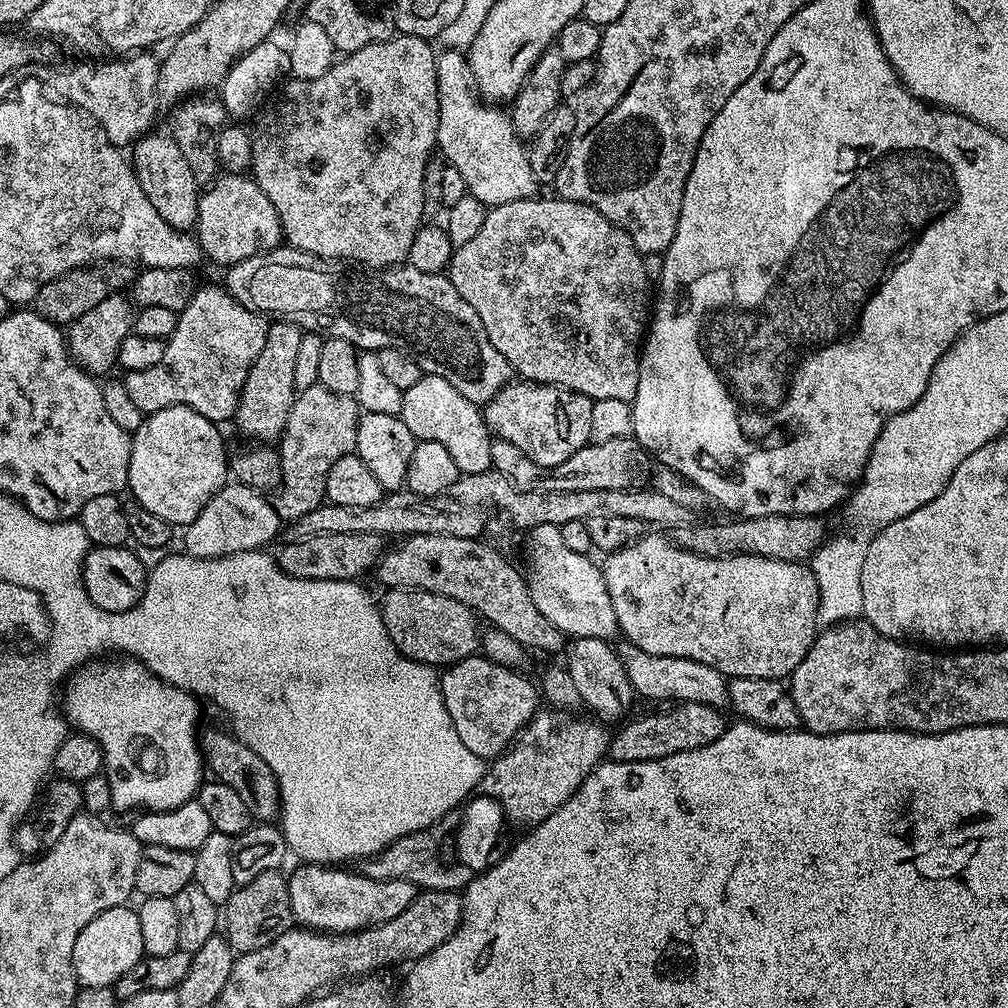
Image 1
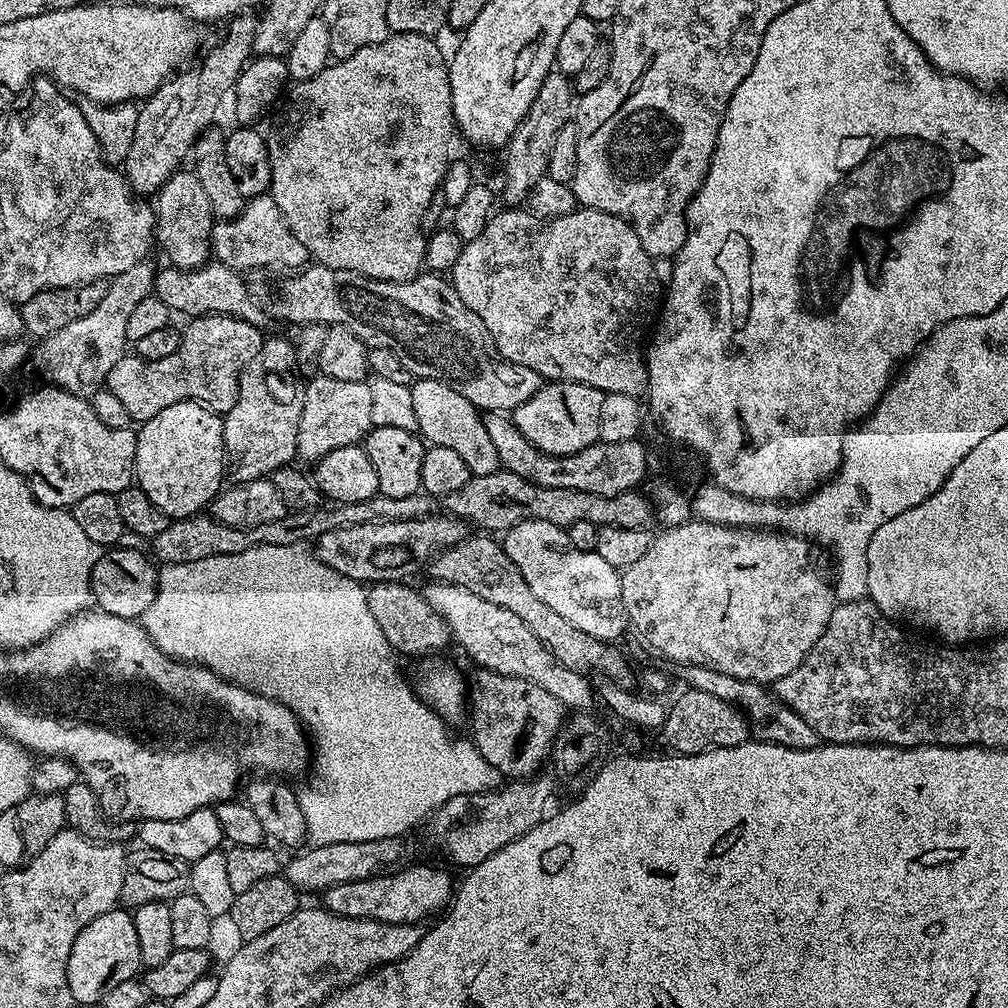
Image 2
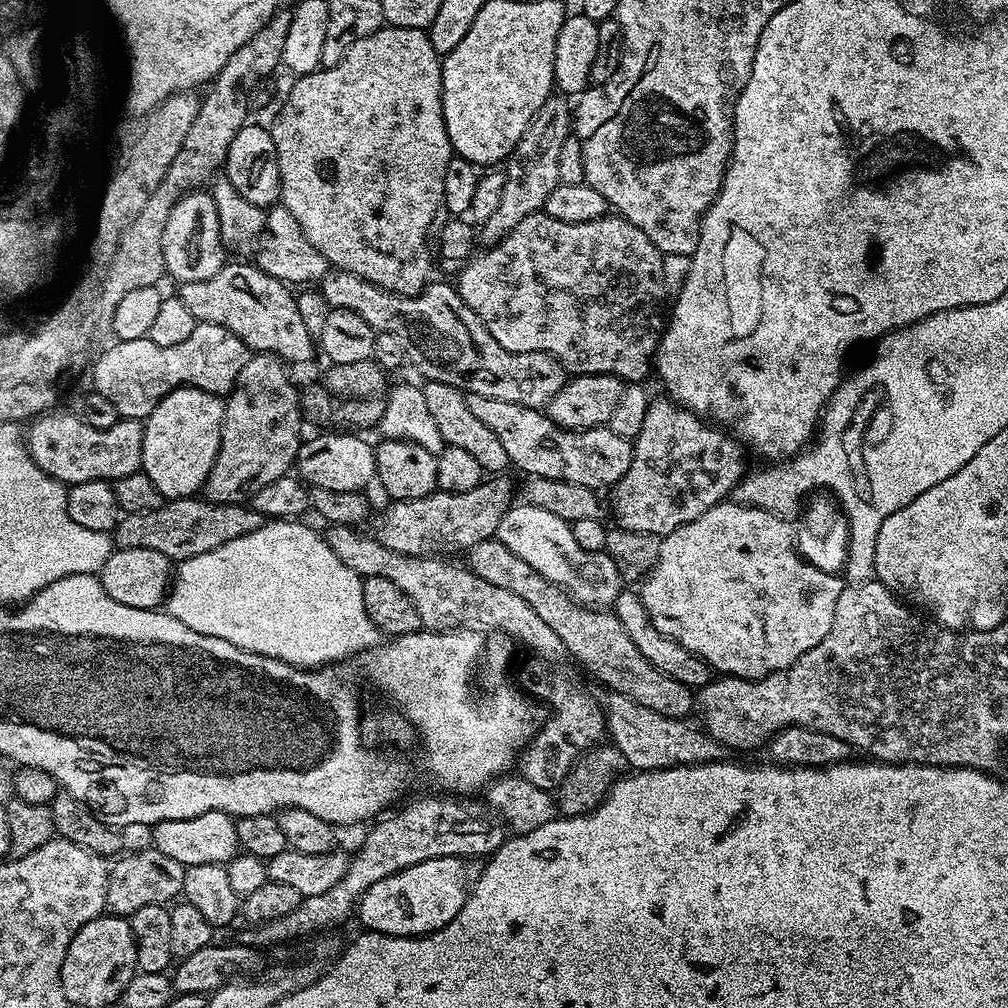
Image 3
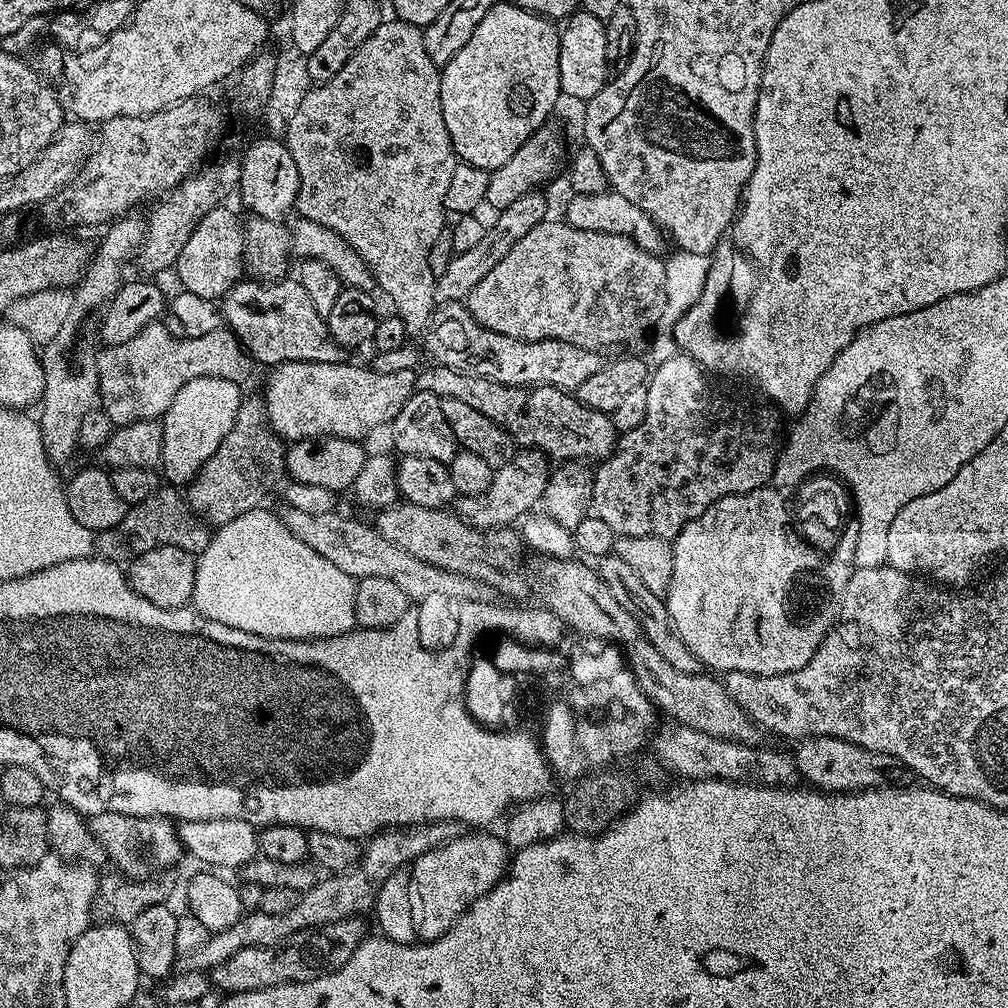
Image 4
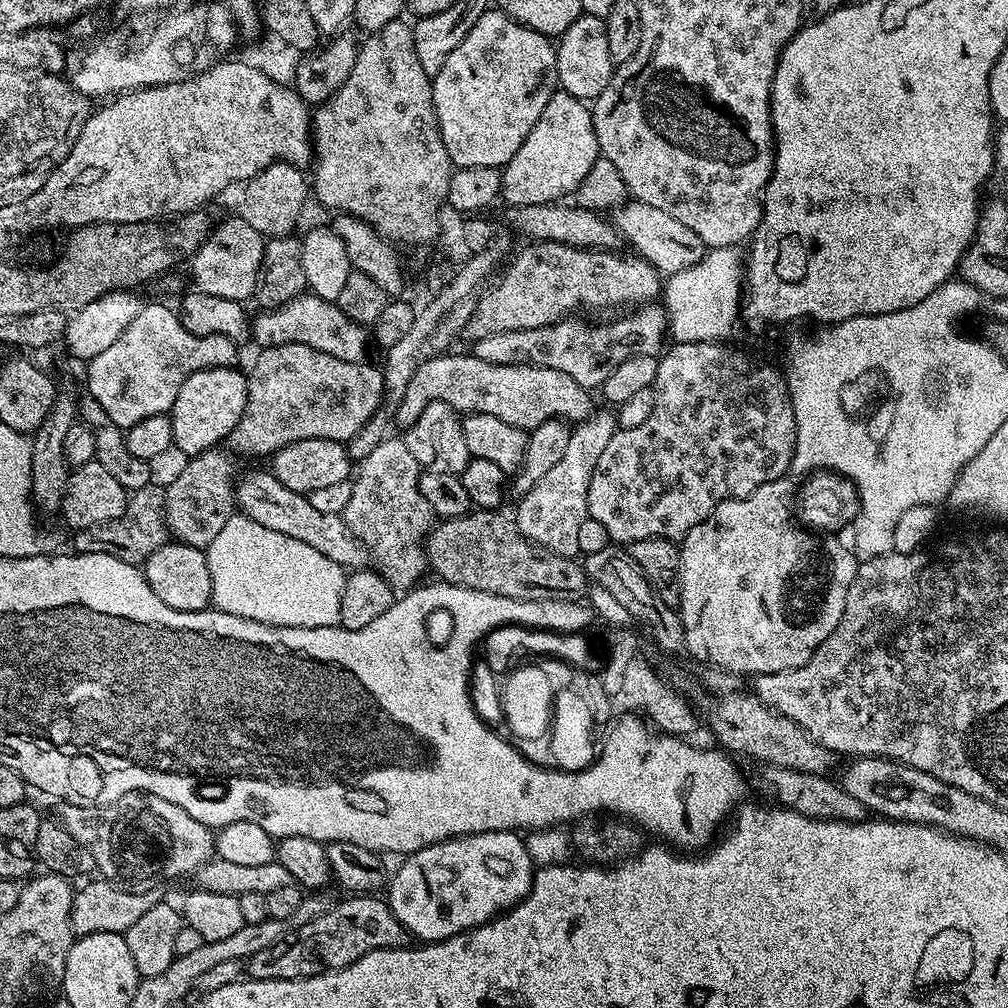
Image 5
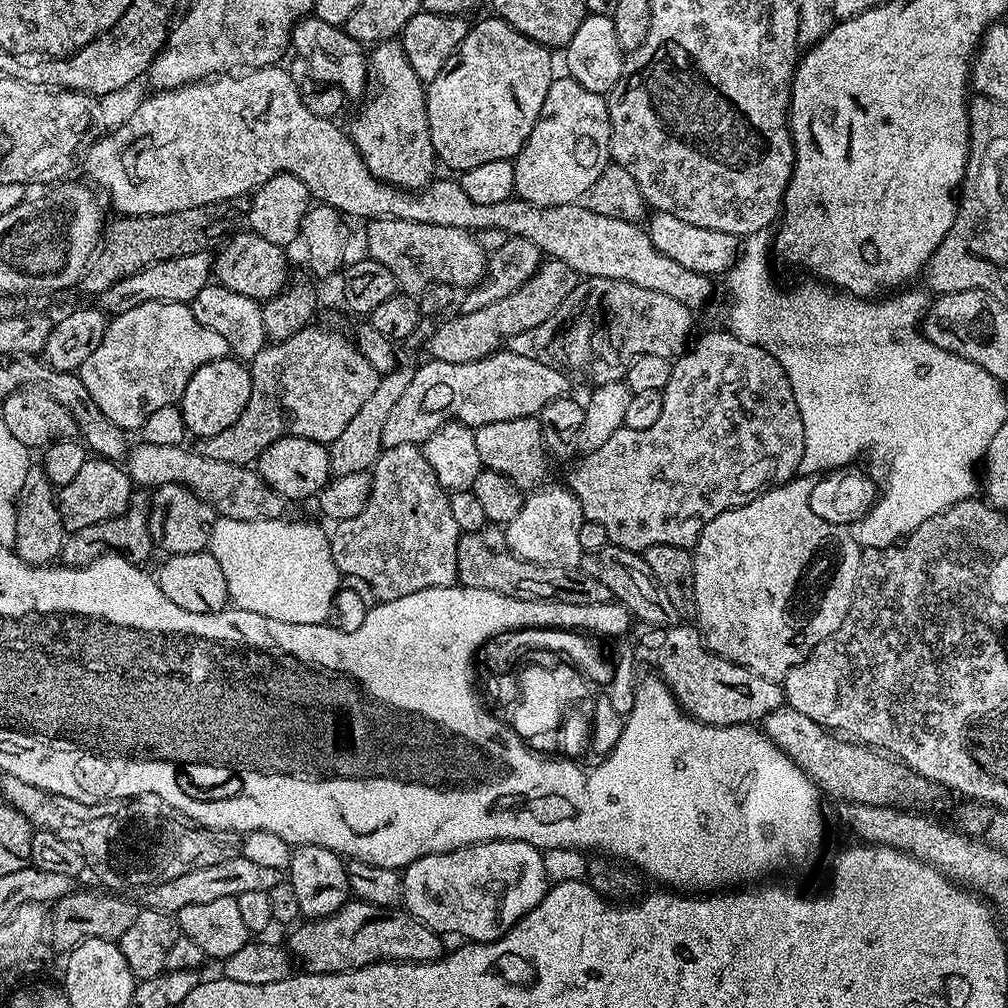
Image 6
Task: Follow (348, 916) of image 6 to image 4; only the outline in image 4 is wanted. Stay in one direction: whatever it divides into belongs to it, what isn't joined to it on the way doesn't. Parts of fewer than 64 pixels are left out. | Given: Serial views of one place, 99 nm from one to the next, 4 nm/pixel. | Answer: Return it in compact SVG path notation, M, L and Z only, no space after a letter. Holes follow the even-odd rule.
M351 916L338 922L298 930L274 946L250 946L246 950L238 950L238 954L226 958L226 962L210 970L211 987L221 988L224 994L253 992L325 976L327 972L346 966L346 962L350 962L350 954L354 954L356 947L366 939L362 921L360 916Z

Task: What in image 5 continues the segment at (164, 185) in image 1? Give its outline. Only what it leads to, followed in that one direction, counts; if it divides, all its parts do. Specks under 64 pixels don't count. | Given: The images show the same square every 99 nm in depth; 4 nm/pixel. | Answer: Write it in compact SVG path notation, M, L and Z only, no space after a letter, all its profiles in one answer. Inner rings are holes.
M233 214L229 220L224 220L221 224L217 223L209 232L207 238L200 244L200 248L190 258L192 264L192 280L197 289L206 294L214 294L214 298L230 298L241 302L247 301L255 293L262 275L264 267L264 246L265 237L258 234L258 230L254 230L254 226L250 226L250 222L246 222L243 216Z

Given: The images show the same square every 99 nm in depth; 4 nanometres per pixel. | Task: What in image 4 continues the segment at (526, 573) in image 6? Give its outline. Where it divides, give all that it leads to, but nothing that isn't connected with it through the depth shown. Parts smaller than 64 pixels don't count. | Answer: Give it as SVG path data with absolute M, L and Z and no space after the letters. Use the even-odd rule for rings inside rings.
M407 502L389 504L379 509L375 516L374 527L382 534L382 538L402 546L406 554L414 554L418 562L430 562L430 566L438 566L438 570L462 574L482 582L493 593L501 592L504 596L524 596L530 592L526 568L524 572L520 565L526 548L511 527L475 528L465 524L459 514L442 508L419 508Z

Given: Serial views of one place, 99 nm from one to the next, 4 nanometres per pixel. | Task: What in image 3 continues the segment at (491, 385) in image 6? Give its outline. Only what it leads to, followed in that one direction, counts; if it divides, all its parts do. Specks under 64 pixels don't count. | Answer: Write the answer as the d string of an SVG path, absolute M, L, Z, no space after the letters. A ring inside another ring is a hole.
M469 392L466 406L490 430L494 430L498 442L506 449L509 461L528 476L558 478L562 482L578 482L578 486L597 490L611 489L630 470L632 440L614 434L606 426L569 430L559 428L539 408L523 408L514 402L498 402L498 398L486 398Z

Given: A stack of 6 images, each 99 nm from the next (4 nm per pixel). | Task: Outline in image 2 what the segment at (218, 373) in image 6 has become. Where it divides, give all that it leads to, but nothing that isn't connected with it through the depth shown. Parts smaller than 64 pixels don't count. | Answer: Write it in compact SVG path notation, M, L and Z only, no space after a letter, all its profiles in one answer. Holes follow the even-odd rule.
M183 400L143 421L136 432L134 480L172 520L203 513L220 495L226 480L223 419L197 400Z

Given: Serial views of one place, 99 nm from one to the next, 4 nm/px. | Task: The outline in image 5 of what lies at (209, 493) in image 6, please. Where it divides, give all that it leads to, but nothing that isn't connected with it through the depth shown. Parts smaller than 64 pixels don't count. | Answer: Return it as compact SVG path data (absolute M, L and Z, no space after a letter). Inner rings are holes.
M271 470L248 472L245 476L243 473L236 481L235 494L236 508L243 515L258 522L258 526L266 526L266 530L278 530L290 538L298 538L298 542L306 542L306 546L314 546L318 554L326 554L330 562L340 565L345 570L365 567L364 545L344 525L343 515L321 514L320 511L314 510L305 493L286 490L286 486L278 482Z

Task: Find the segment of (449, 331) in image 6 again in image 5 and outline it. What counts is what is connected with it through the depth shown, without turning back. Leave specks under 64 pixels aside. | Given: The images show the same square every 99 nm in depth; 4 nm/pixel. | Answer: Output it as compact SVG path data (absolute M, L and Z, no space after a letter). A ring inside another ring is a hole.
M537 240L535 242L525 243L525 248L517 254L516 257L511 257L512 265L504 272L504 277L500 280L500 288L492 288L484 297L479 297L476 300L476 309L470 318L466 329L466 336L469 341L475 342L486 338L490 334L502 334L506 330L534 330L538 326L550 326L557 324L559 320L565 319L576 307L580 308L616 308L619 304L628 304L624 306L639 306L655 301L662 292L662 276L661 273L656 271L656 267L650 262L646 262L641 256L635 254L627 254L628 256L619 256L619 251L616 250L597 250L595 248L575 248L569 244L562 242L550 242L549 240Z

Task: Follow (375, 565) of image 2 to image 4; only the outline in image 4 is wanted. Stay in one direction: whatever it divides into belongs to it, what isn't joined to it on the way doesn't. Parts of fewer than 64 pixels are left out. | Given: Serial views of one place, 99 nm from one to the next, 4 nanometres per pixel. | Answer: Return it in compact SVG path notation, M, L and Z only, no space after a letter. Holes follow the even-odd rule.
M520 448L513 451L502 467L493 471L492 481L485 492L460 496L455 501L455 511L465 524L475 528L507 528L515 525L520 516L533 511L543 501L549 475L550 461L545 453L534 448Z

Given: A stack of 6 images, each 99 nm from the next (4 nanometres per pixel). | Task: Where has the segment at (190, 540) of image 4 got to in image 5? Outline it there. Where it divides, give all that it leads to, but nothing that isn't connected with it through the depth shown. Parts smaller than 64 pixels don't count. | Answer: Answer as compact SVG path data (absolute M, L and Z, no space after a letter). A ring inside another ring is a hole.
M159 483L147 484L142 490L131 493L126 510L118 518L110 522L102 522L98 526L81 528L75 533L77 553L110 552L123 558L128 564L143 565L145 560L154 554L163 544L169 543L170 533L164 517L164 488Z

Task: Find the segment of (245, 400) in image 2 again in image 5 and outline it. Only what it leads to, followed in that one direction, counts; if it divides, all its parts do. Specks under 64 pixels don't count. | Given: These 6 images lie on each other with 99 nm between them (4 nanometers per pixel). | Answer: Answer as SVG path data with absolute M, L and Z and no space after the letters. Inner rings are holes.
M219 447L210 448L207 452L200 453L199 456L191 457L187 461L188 465L169 484L166 484L164 488L164 517L173 541L189 544L195 548L207 549L208 544L214 542L214 538L218 538L222 526L226 526L226 522L234 514L236 508L235 491L238 471L236 472L231 459L233 460L233 457L227 451L221 450Z

